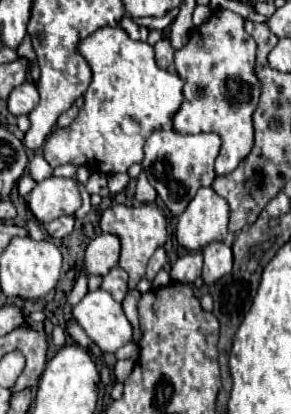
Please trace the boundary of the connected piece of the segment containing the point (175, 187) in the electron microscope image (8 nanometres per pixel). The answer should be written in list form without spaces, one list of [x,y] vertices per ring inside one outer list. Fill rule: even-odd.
[[[155,131],[147,143],[145,143],[145,159],[143,159],[143,169],[149,177],[149,183],[161,197],[161,201],[167,205],[167,209],[173,215],[181,215],[189,201],[193,199],[193,193],[201,187],[201,183],[193,175],[193,165],[195,161],[203,161],[207,155],[211,155],[211,177],[215,179],[213,173],[213,163],[219,153],[221,141],[215,133],[201,133],[201,135],[179,135],[175,131]]]

